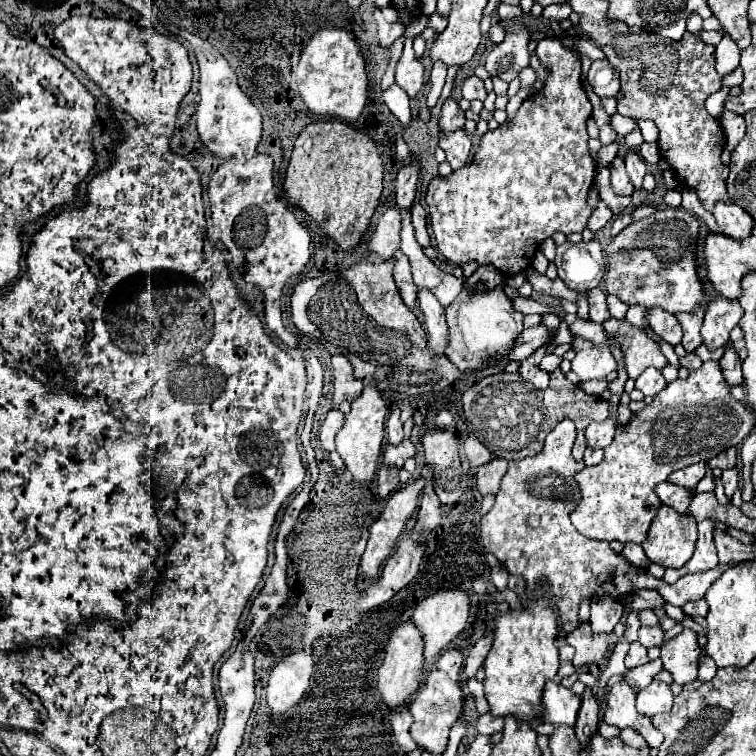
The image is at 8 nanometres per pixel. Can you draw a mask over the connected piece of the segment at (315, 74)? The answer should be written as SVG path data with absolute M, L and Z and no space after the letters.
M320 29L310 37L302 51L300 65L296 67L296 81L304 103L316 115L330 115L346 123L354 123L366 105L366 61L354 37L340 29Z

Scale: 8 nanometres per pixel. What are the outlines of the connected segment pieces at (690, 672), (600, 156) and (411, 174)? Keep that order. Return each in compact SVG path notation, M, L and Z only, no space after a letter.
M684 629L676 639L662 645L664 669L672 675L672 681L686 685L696 681L700 665L700 645L692 629Z
M610 143L606 147L600 147L600 151L596 153L596 161L600 167L608 167L610 161L618 155L618 143Z
M416 157L412 161L412 165L400 167L398 177L394 181L394 185L396 185L396 207L398 207L398 211L412 207L414 197L416 197L418 173L420 173L420 161Z

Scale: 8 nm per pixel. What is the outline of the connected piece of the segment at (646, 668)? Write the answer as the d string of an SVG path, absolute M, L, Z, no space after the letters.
M656 659L656 661L648 661L648 663L642 665L642 667L630 669L630 671L626 673L626 681L628 681L632 687L644 689L644 687L654 679L654 675L660 673L660 671L662 671L662 663L660 663L660 659Z

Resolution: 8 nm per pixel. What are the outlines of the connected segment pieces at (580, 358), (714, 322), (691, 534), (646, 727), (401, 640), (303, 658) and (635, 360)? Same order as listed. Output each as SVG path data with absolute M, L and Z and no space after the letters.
M572 335L572 349L576 351L572 371L580 377L580 381L602 379L616 371L616 359L612 357L608 345L592 345L590 341Z
M714 297L708 303L708 309L704 315L704 325L702 325L704 345L708 349L726 347L726 343L730 341L730 331L738 325L742 313L744 311L738 299L730 301L724 297Z
M660 507L642 549L652 563L664 569L680 569L692 557L696 539L696 519L692 519L688 511L678 513L672 507Z
M618 683L608 691L606 697L606 711L604 711L604 723L616 725L618 729L632 727L636 729L650 747L660 747L662 735L652 727L650 717L644 717L636 711L636 693L628 683Z
M412 621L400 623L392 631L390 641L386 645L386 657L378 671L378 691L382 693L382 699L390 709L398 709L402 703L406 703L408 697L412 697L418 691L422 681L422 667L424 667L422 651L424 651L424 639Z
M298 651L284 657L270 673L266 687L266 701L274 713L284 713L294 707L314 673L314 659L308 651Z
M606 319L602 323L606 335L614 337L614 343L622 349L624 353L624 367L628 377L636 379L646 367L656 367L662 369L666 365L666 357L662 355L660 347L656 341L648 339L648 335L630 325L624 319Z

